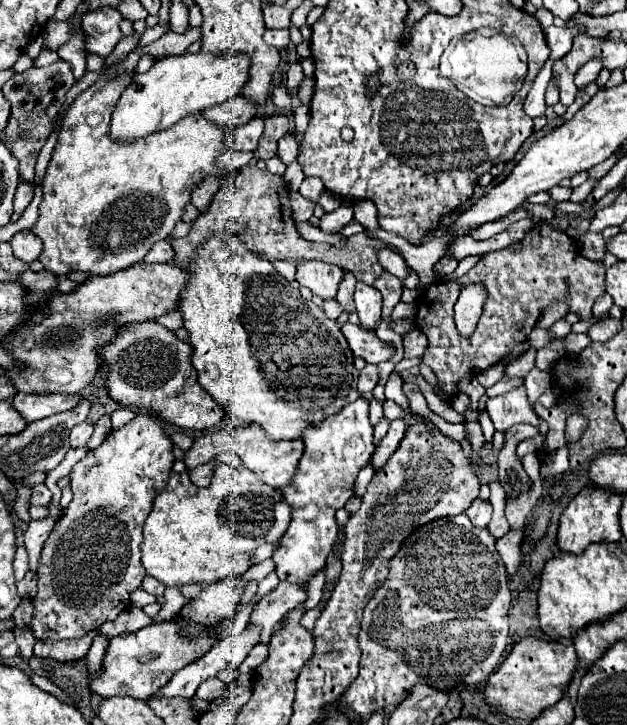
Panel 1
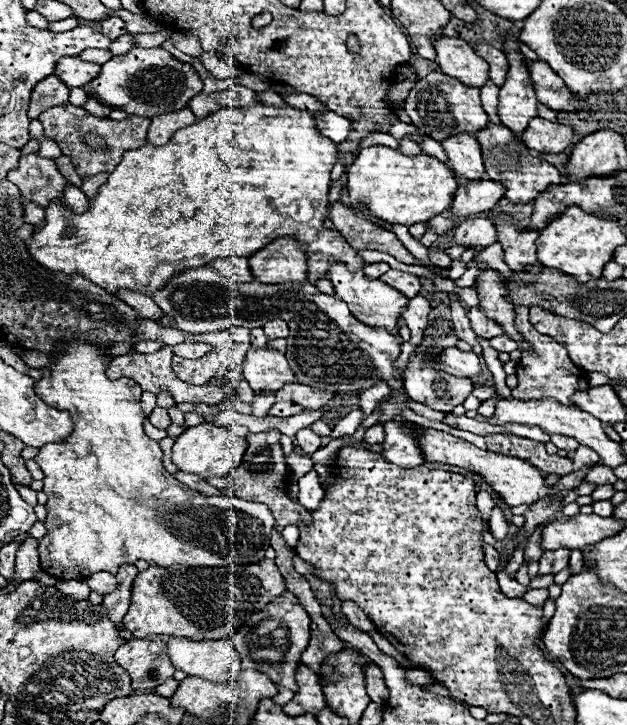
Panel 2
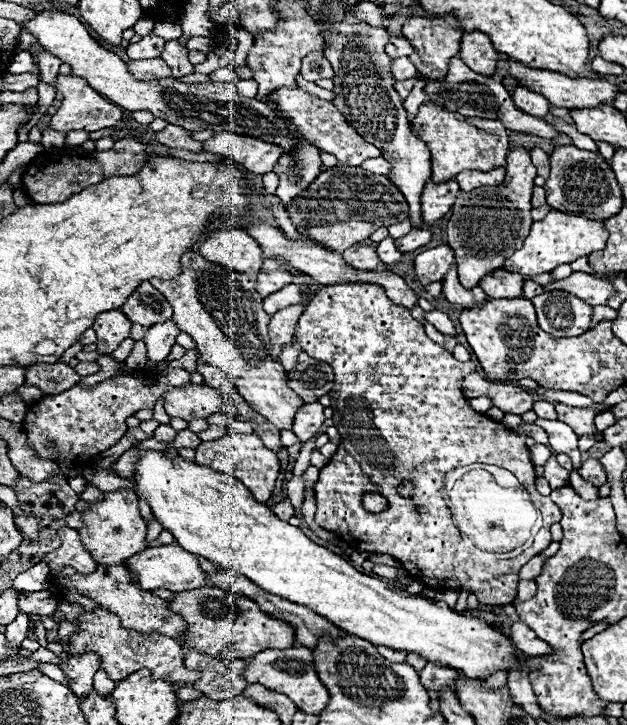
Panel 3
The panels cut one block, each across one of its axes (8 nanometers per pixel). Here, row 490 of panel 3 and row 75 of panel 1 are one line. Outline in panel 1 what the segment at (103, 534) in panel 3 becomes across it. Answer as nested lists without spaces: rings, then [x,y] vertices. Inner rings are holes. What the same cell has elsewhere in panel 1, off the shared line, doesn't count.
[[[118,74],[118,76],[114,76],[112,80],[98,80],[98,82],[94,82],[90,88],[86,88],[72,104],[70,104],[70,108],[68,108],[68,112],[66,112],[66,116],[64,116],[64,122],[62,122],[62,130],[60,130],[60,134],[58,134],[58,142],[56,142],[56,146],[54,146],[54,152],[52,152],[52,160],[50,160],[50,166],[48,166],[48,172],[46,172],[46,178],[44,178],[44,186],[42,186],[42,192],[44,192],[44,196],[42,196],[42,202],[40,202],[40,218],[38,218],[38,222],[36,222],[36,226],[32,228],[32,232],[42,240],[42,244],[44,244],[44,250],[42,250],[42,254],[38,256],[38,260],[44,264],[44,270],[48,270],[48,272],[54,272],[54,274],[58,274],[58,276],[62,276],[62,274],[68,274],[68,272],[72,272],[72,270],[82,270],[82,272],[92,272],[92,274],[96,274],[96,276],[108,276],[108,274],[112,274],[112,272],[118,272],[118,270],[124,270],[124,268],[130,268],[130,266],[134,266],[136,262],[140,262],[144,256],[146,256],[146,252],[158,242],[158,240],[164,240],[164,238],[168,238],[168,234],[172,232],[172,228],[174,228],[174,224],[182,218],[182,214],[184,214],[184,208],[190,204],[190,194],[192,194],[192,190],[206,178],[206,176],[216,176],[218,180],[220,178],[234,178],[234,170],[220,170],[218,166],[216,166],[216,158],[222,154],[222,152],[226,152],[226,150],[232,150],[230,148],[230,128],[220,128],[220,126],[216,126],[216,124],[212,124],[210,120],[206,120],[202,114],[190,114],[190,116],[186,116],[186,118],[182,118],[182,120],[178,120],[174,126],[170,126],[170,128],[166,128],[166,130],[160,130],[160,132],[156,132],[156,134],[150,134],[150,136],[144,136],[144,138],[136,138],[136,142],[132,140],[132,142],[116,142],[116,140],[112,140],[110,138],[110,120],[112,120],[112,110],[114,110],[114,106],[118,104],[118,100],[120,100],[120,96],[122,96],[122,92],[126,90],[126,86],[132,82],[132,74]]]

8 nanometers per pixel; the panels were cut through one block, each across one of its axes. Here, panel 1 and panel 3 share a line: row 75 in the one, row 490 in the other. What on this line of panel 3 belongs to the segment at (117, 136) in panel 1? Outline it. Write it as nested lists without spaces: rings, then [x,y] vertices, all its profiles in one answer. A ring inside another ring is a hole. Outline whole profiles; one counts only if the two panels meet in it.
[[[148,450],[136,464],[134,484],[136,484],[134,492],[148,500],[152,514],[162,522],[164,530],[174,534],[176,542],[184,550],[204,556],[216,566],[240,572],[242,576],[250,578],[270,594],[280,594],[290,602],[308,606],[310,610],[328,618],[330,622],[334,622],[338,628],[346,630],[352,636],[364,638],[372,644],[388,646],[392,650],[416,652],[424,656],[428,662],[440,662],[448,668],[462,670],[466,676],[474,678],[488,678],[498,668],[510,670],[512,664],[516,662],[516,646],[506,634],[502,634],[494,626],[488,626],[484,620],[478,618],[462,616],[448,608],[446,604],[438,606],[430,598],[424,598],[420,594],[408,594],[406,590],[400,590],[378,578],[358,572],[346,558],[306,538],[298,526],[292,526],[276,518],[276,514],[272,514],[272,510],[266,504],[256,502],[250,490],[230,474],[216,472],[208,466],[198,466],[194,462],[186,462],[180,456],[168,458],[162,452]]]

